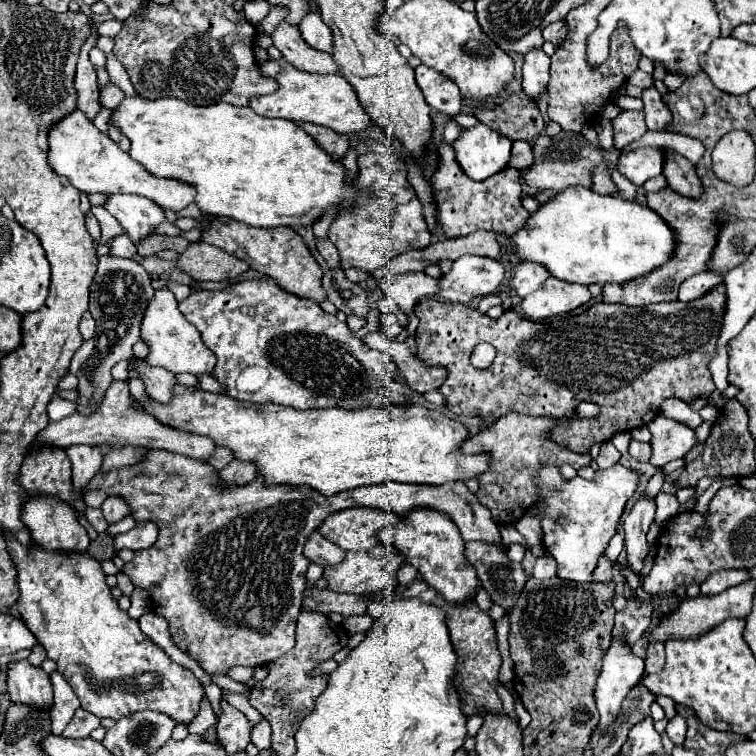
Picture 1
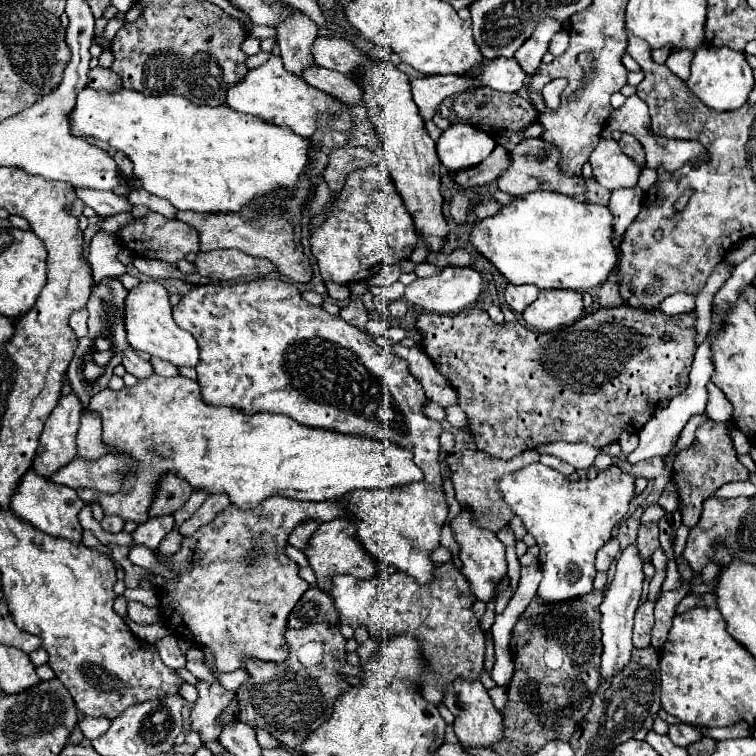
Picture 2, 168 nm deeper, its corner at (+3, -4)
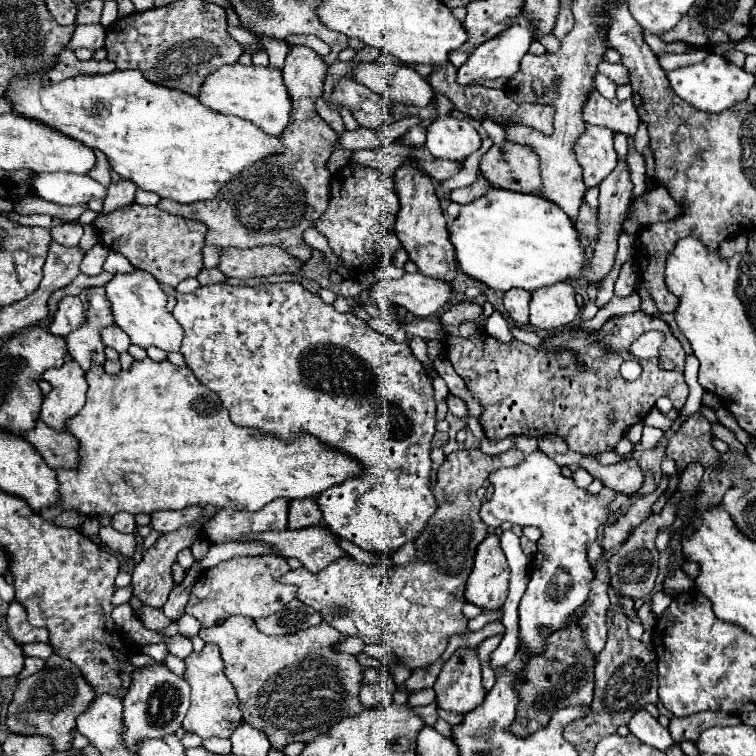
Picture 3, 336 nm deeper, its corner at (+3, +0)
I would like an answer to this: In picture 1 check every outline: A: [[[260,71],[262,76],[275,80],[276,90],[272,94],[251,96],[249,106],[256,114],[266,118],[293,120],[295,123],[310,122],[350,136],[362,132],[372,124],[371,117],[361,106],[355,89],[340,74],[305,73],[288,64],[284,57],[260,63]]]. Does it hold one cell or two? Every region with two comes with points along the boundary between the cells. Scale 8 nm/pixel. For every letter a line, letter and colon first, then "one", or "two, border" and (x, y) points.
A: one

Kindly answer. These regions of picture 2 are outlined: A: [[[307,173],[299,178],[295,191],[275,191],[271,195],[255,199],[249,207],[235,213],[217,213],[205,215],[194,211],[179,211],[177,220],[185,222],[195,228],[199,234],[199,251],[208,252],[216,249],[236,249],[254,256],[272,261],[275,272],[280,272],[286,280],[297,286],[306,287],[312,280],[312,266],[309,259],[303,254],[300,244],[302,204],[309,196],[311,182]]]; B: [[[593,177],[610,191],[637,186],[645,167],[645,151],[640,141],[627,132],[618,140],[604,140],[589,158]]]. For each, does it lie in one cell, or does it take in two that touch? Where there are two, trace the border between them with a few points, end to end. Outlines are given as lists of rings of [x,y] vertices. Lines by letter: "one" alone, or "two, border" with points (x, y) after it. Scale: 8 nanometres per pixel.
A: one
B: two, border (617, 140), (617, 146), (622, 151), (644, 164)

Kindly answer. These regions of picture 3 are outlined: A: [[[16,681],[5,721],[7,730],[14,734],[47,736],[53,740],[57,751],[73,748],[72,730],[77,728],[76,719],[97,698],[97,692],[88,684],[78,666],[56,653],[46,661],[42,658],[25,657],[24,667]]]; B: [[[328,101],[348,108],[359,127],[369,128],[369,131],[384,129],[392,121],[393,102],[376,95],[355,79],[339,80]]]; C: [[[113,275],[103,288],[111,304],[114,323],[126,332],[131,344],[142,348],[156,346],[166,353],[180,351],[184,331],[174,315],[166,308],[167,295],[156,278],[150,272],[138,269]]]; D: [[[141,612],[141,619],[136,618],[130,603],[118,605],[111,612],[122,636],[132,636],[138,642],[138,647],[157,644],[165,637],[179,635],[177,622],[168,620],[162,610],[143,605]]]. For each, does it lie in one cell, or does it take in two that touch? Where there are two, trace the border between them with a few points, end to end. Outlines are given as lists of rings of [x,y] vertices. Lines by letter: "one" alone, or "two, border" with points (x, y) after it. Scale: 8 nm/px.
A: two, border (45, 661), (37, 671), (17, 681)
B: one
C: one
D: two, border (141, 619), (140, 621), (144, 625), (156, 631), (165, 628), (171, 623)

